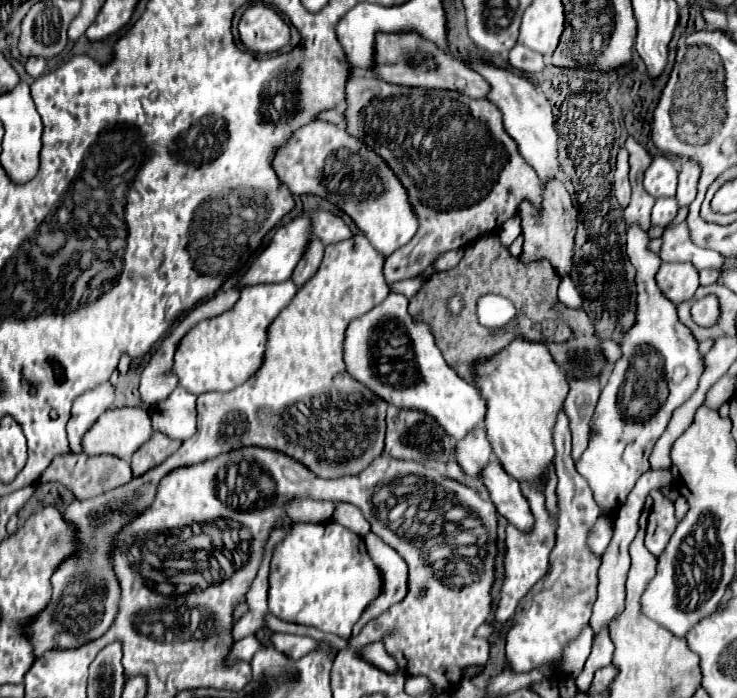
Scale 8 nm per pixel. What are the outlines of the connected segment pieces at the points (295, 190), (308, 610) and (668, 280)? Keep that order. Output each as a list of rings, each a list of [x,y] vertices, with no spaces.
[[[317,119],[301,127],[289,145],[277,151],[273,167],[293,195],[319,195],[335,203],[351,215],[377,251],[391,255],[417,233],[417,213],[413,211],[409,195],[405,187],[401,187],[397,175],[389,171],[389,165],[381,161],[373,149],[367,149],[369,147],[365,147],[361,139],[349,135],[345,127]]]
[[[325,521],[325,523],[295,523],[291,533],[275,547],[269,573],[269,611],[291,623],[313,625],[317,629],[350,639],[351,629],[365,611],[365,607],[379,595],[381,575],[373,565],[365,543],[359,535],[345,529],[343,525]]]
[[[661,263],[655,279],[663,295],[675,305],[693,299],[699,287],[699,273],[693,263]]]

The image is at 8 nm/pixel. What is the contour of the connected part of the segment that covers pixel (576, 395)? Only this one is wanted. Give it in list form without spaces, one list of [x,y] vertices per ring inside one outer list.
[[[589,377],[589,379],[569,379],[569,385],[571,391],[567,395],[563,411],[569,417],[569,429],[573,437],[573,459],[577,461],[587,447],[589,421],[601,395],[601,383],[597,377]]]

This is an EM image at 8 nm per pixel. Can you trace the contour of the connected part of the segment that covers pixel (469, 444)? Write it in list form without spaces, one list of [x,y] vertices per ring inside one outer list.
[[[477,427],[465,439],[457,441],[455,443],[455,455],[457,455],[457,461],[463,467],[463,471],[471,477],[481,477],[485,463],[495,459],[483,427]]]

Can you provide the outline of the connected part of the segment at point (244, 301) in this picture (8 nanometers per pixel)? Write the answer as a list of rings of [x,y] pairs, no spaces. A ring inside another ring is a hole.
[[[293,281],[245,287],[241,289],[241,299],[233,309],[193,327],[181,339],[175,353],[173,371],[179,377],[179,385],[193,395],[201,395],[209,391],[233,391],[245,383],[251,375],[255,375],[255,371],[259,371],[265,359],[269,323],[273,323],[295,293],[297,287]]]

